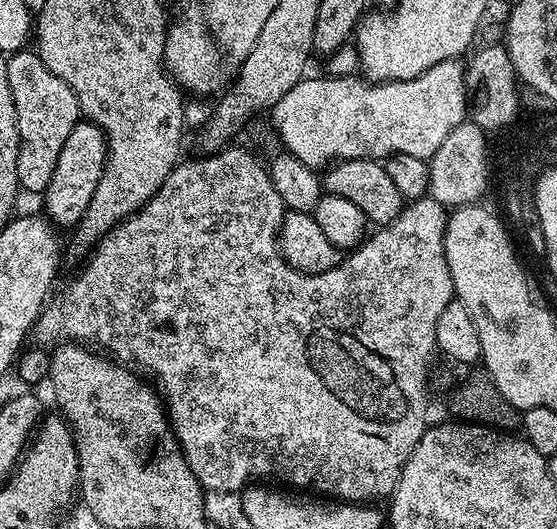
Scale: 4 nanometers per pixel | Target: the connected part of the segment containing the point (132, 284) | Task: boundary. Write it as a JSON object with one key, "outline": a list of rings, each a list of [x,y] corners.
{"outline":[[[229,145],[222,151],[215,151],[213,155],[201,154],[200,159],[192,159],[189,163],[177,163],[170,177],[166,177],[162,189],[158,189],[158,193],[154,193],[148,203],[135,215],[129,215],[121,221],[114,230],[107,231],[79,268],[80,275],[74,276],[60,292],[57,290],[36,318],[35,342],[40,345],[59,345],[72,340],[81,345],[95,345],[113,360],[125,365],[135,365],[141,372],[152,370],[160,378],[158,387],[162,392],[168,422],[184,450],[194,477],[198,477],[205,492],[239,492],[253,481],[268,481],[273,475],[274,478],[289,483],[284,484],[289,488],[335,497],[349,503],[368,505],[373,501],[380,501],[376,499],[387,500],[396,488],[396,482],[410,453],[414,453],[430,423],[428,374],[432,371],[432,358],[438,355],[438,317],[442,317],[442,309],[446,309],[446,305],[454,299],[444,244],[449,208],[443,207],[431,197],[413,199],[400,210],[398,218],[373,230],[376,232],[373,235],[371,232],[349,254],[352,255],[349,259],[348,256],[341,258],[340,264],[334,269],[326,269],[326,273],[307,275],[290,266],[280,253],[278,232],[286,208],[282,197],[278,197],[278,189],[274,189],[274,181],[270,181],[267,166],[263,162],[259,163],[246,148],[236,146]]]}

